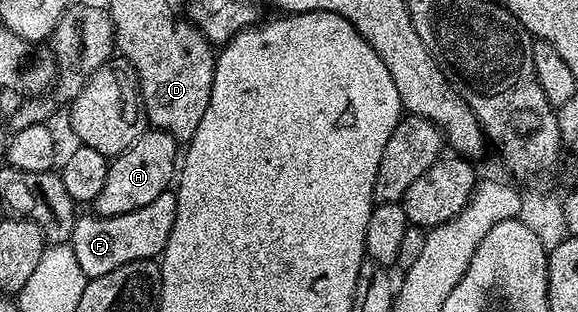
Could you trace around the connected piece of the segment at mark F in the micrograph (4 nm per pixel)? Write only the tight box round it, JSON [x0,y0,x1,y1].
[69,192,177,278]

